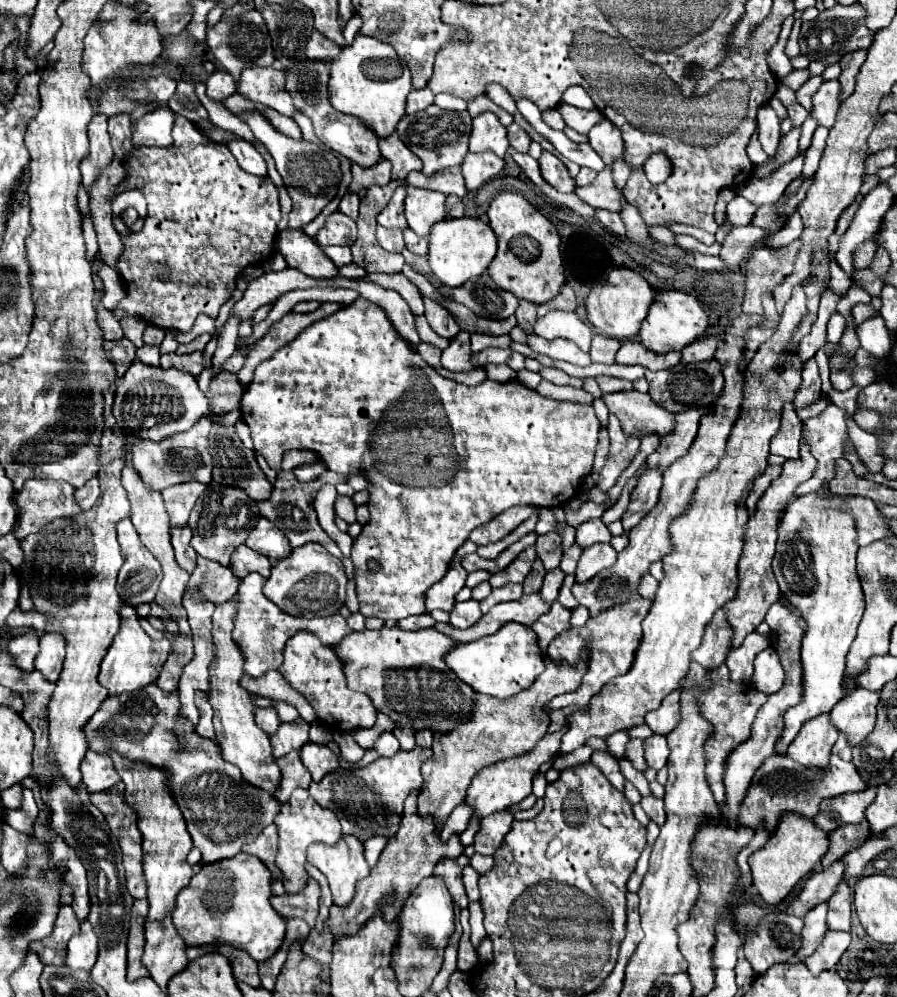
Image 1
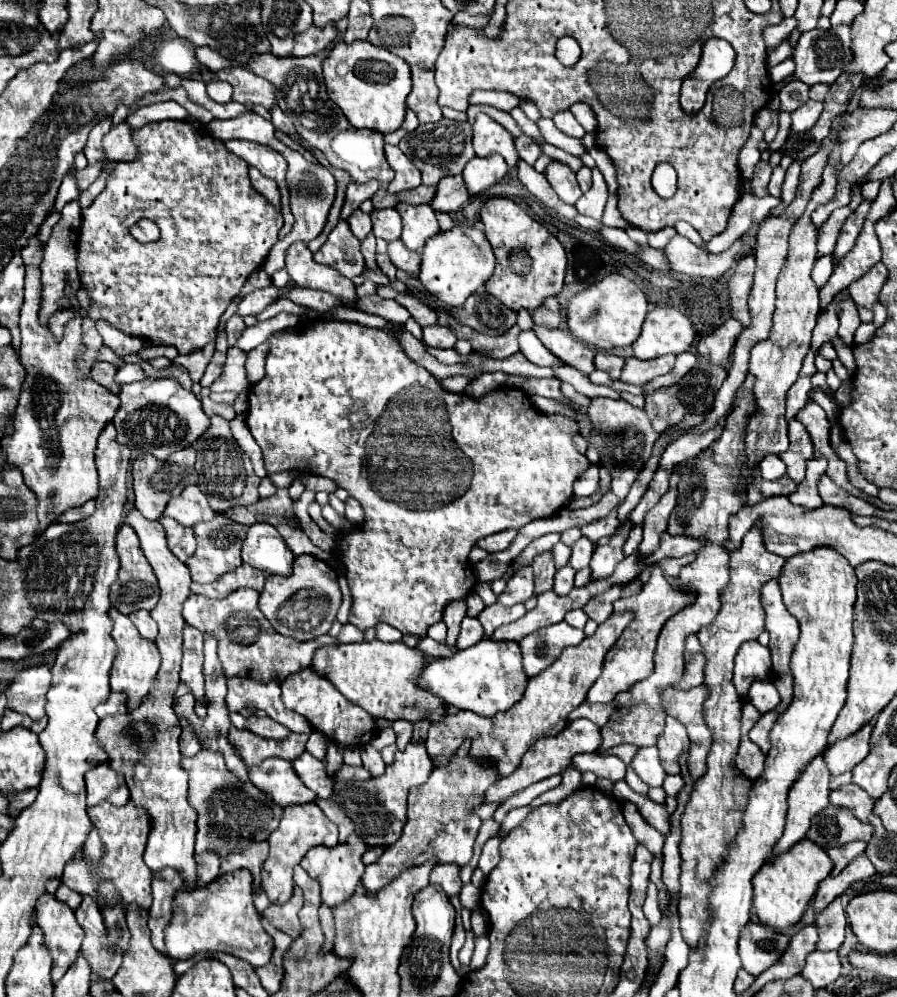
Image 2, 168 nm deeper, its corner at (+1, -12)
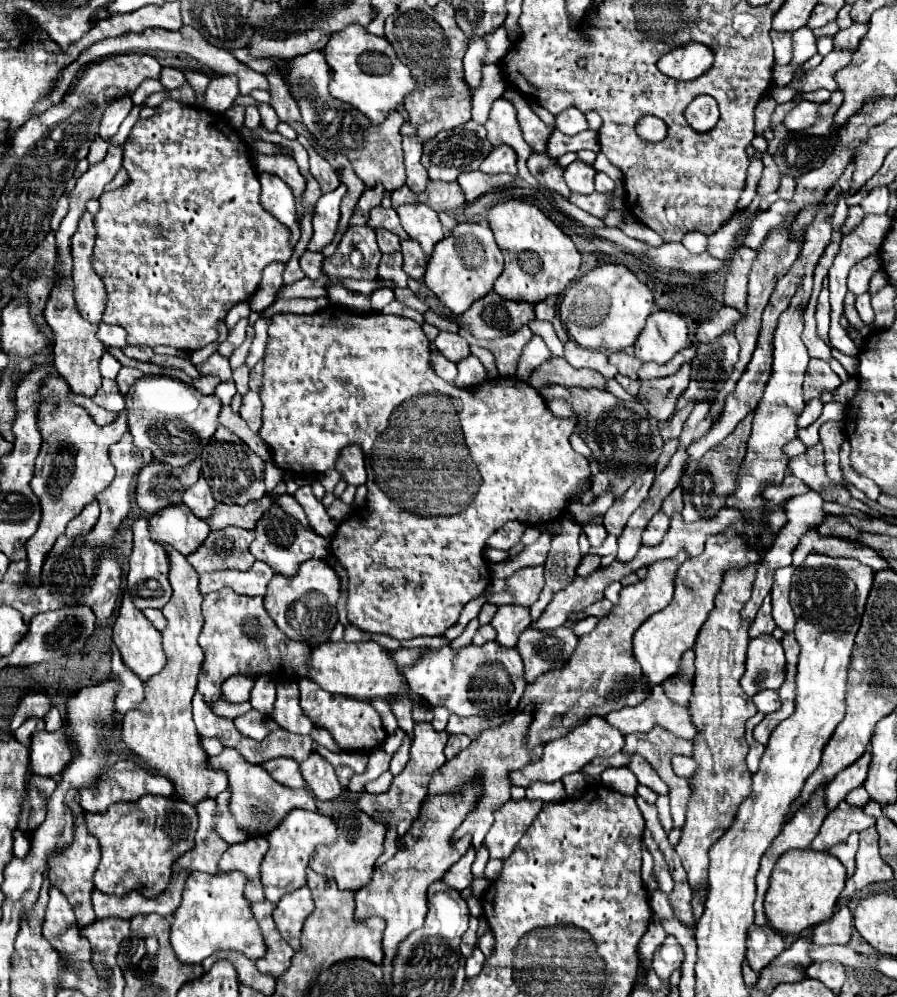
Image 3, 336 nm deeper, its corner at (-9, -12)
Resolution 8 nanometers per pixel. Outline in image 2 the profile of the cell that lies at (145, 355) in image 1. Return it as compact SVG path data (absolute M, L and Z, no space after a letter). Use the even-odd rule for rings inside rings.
M124 365L122 369L118 369L116 373L116 383L122 385L122 383L134 383L134 381L142 381L146 375L142 371L140 365Z

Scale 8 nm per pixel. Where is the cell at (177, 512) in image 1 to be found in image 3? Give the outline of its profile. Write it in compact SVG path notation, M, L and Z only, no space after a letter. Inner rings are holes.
M202 475L192 487L184 491L184 505L188 505L188 509L192 509L192 513L196 513L196 517L200 519L208 519L212 515L216 501Z

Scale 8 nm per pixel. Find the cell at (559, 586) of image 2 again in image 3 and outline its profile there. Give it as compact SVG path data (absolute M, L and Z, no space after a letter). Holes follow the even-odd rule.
M586 555L576 569L576 577L590 577L590 573L594 573L598 567L600 567L600 557L598 555Z

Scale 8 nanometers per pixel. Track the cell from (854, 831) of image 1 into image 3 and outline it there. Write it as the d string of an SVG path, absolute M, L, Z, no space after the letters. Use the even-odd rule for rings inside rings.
M852 833L848 837L848 841L842 841L840 845L832 847L830 853L834 857L838 857L842 861L842 865L848 869L848 877L854 873L854 867L856 867L856 853L858 853L858 843L860 843L860 835L858 833Z

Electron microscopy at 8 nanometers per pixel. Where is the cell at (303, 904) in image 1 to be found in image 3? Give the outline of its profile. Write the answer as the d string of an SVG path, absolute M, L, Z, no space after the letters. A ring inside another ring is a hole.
M308 885L296 889L296 893L288 893L288 897L282 897L280 903L274 909L274 921L280 929L280 935L288 945L298 951L300 949L300 931L304 919L314 911L314 901L310 897Z

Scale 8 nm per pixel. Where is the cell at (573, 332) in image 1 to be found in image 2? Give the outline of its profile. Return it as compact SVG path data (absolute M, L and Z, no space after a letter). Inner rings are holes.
M534 327L538 339L544 343L544 347L554 353L560 361L566 365L590 375L594 371L594 349L572 337L568 329L546 329L546 327Z

